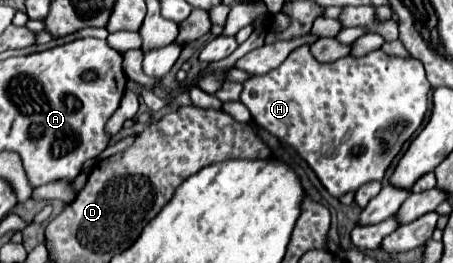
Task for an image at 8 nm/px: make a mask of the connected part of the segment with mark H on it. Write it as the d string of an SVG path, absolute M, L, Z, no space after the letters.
M303 44L301 48L295 48L273 72L245 80L239 100L249 108L257 126L295 148L297 154L313 168L327 192L339 198L345 192L355 192L365 182L383 178L405 140L409 140L421 126L427 112L429 90L431 84L425 78L423 64L415 58L397 58L383 50L375 50L363 58L345 56L325 64L313 58L309 44Z

